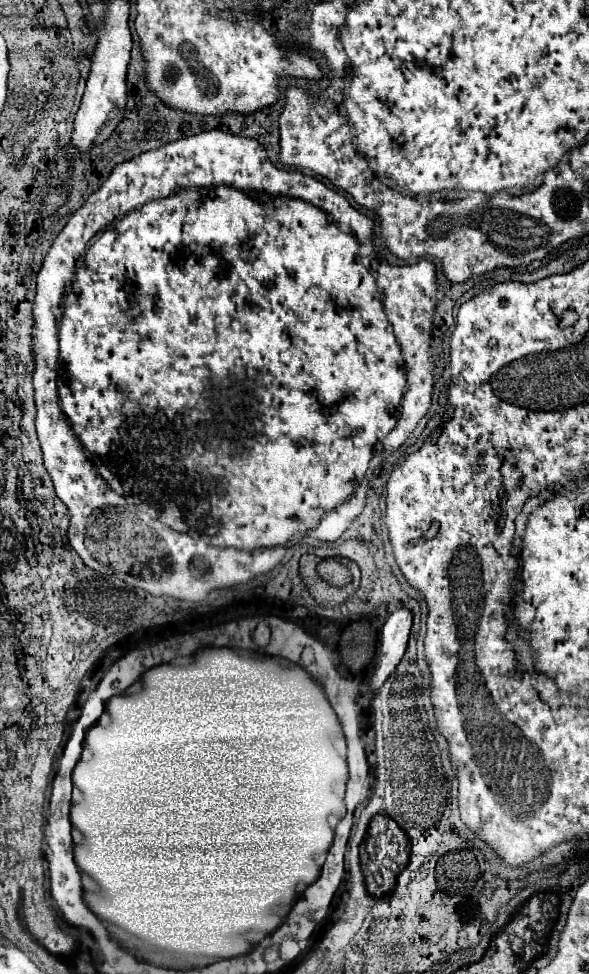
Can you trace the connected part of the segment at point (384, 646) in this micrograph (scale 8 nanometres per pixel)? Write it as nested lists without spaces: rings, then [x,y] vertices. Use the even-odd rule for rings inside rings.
[[[398,608],[392,612],[382,628],[382,638],[380,638],[380,652],[376,658],[374,666],[374,676],[370,680],[370,694],[378,694],[378,690],[384,686],[388,676],[396,670],[400,664],[406,646],[408,646],[408,636],[412,628],[412,612],[406,608]]]

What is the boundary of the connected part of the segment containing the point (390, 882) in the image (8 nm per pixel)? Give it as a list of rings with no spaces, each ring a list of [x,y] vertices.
[[[384,814],[374,816],[364,836],[364,842],[360,844],[360,866],[368,894],[374,898],[382,898],[390,894],[396,886],[398,874],[406,868],[408,858],[410,858],[410,838],[406,836],[406,832],[402,832],[402,828],[390,816]]]

